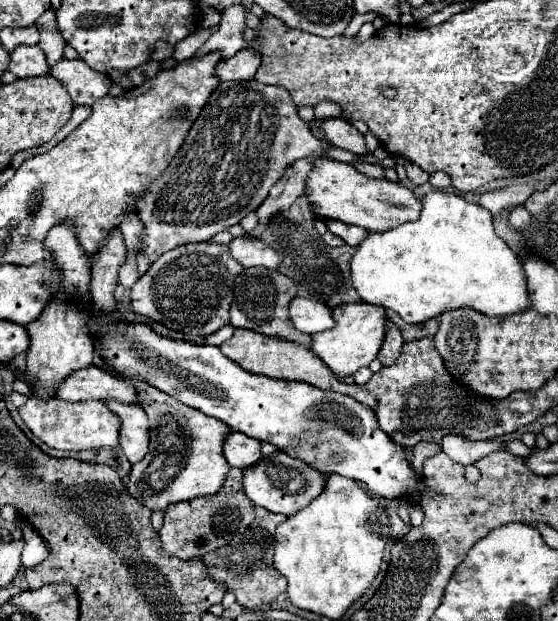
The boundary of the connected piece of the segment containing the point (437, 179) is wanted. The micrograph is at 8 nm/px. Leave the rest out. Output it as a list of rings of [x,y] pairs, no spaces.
[[[435,172],[435,174],[431,174],[429,184],[437,190],[447,190],[451,186],[451,178],[445,172]]]

